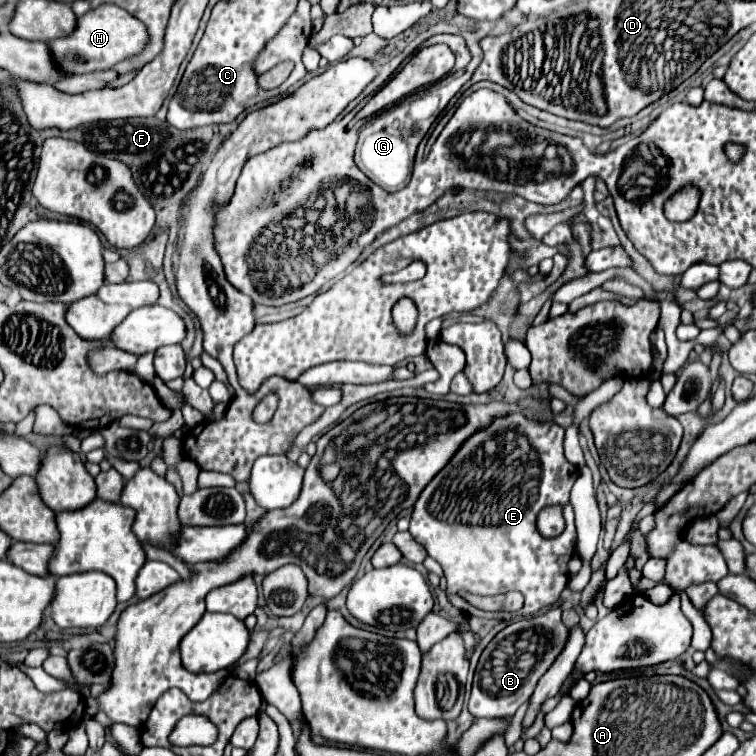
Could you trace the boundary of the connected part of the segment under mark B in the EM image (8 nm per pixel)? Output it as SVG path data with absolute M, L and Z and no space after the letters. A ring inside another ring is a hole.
M552 608L542 616L530 616L508 624L484 648L472 684L468 710L474 718L510 718L532 696L542 674L552 666L570 636L570 628L562 622L562 610ZM520 652L524 658L520 660Z

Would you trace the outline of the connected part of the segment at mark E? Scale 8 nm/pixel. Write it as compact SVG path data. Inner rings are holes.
M522 414L506 416L470 436L416 500L408 532L442 566L448 602L468 616L496 620L530 616L554 604L566 588L568 562L576 546L574 510L568 498L578 478L578 468L564 458L562 440L564 428L554 422L536 422ZM518 436L522 438L518 442L520 454L506 452L506 446ZM552 504L564 506L566 530L558 538L546 540L536 528L536 514ZM460 590L480 596L518 590L524 594L524 606L518 612L484 612L462 600L458 596Z

